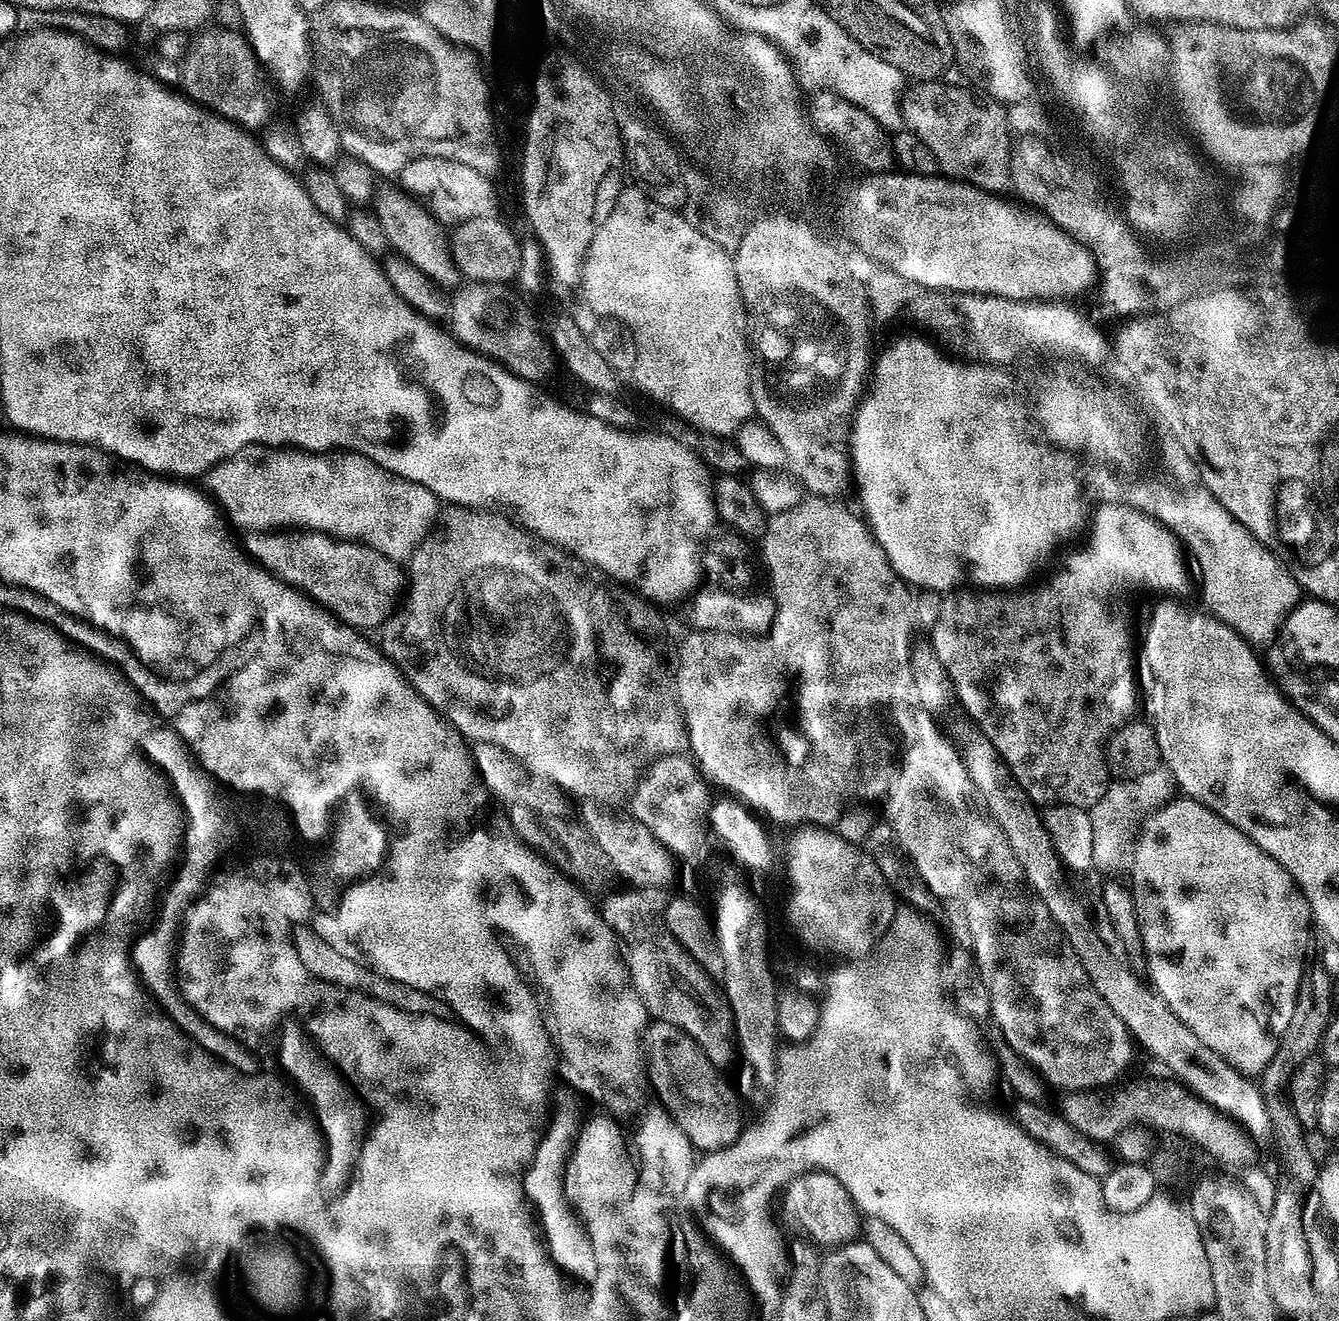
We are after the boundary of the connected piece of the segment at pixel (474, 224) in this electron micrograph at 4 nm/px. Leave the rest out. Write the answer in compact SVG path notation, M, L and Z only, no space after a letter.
M499 215L470 218L470 222L462 222L451 229L448 248L465 281L507 285L519 277L522 240L512 233L506 221L500 219Z

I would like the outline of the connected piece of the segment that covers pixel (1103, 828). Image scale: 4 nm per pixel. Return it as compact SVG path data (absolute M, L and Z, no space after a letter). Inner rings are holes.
M1149 778L1139 782L1116 782L1108 789L1108 795L1104 797L1099 805L1098 813L1094 820L1095 836L1095 858L1099 871L1104 872L1132 872L1136 868L1136 863L1141 863L1142 852L1140 856L1140 839L1144 836L1144 827L1147 826L1148 820L1152 820L1161 815L1168 808L1170 801L1173 799L1172 792L1174 788L1167 779Z

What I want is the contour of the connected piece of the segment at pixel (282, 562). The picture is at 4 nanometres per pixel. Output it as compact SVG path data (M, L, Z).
M252 530L249 533L242 544L256 563L311 596L345 624L361 630L379 629L395 613L402 596L402 589L396 584L401 565L370 545L311 530L288 530L283 534Z

